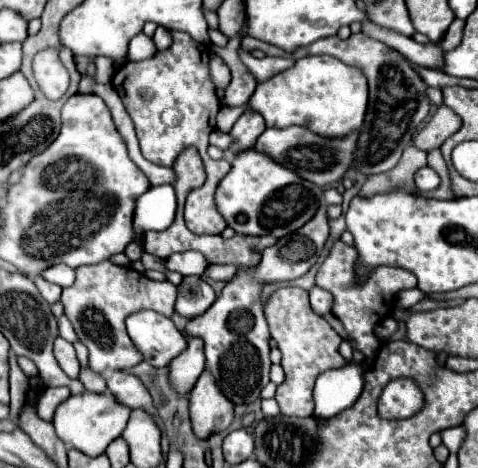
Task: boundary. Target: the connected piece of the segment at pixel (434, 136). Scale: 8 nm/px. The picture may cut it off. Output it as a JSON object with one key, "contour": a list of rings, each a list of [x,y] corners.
{"contour":[[[441,106],[437,110],[437,114],[429,120],[429,124],[419,132],[419,136],[415,138],[415,146],[429,152],[433,148],[439,148],[453,132],[455,128],[461,128],[461,122],[459,122],[459,116],[447,108],[447,106]]]}

